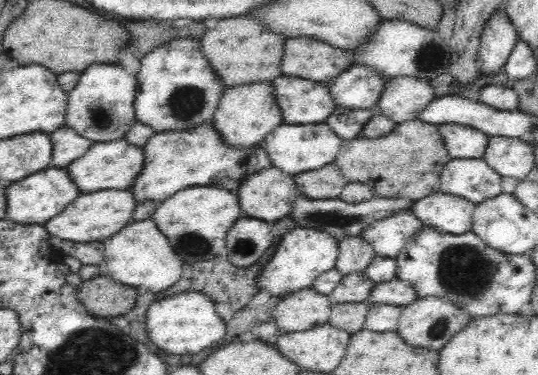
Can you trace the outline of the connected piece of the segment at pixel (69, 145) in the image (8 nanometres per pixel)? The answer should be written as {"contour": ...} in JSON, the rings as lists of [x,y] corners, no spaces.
{"contour":[[[65,124],[49,134],[52,142],[52,166],[67,168],[71,162],[81,158],[92,145],[92,141]]]}

